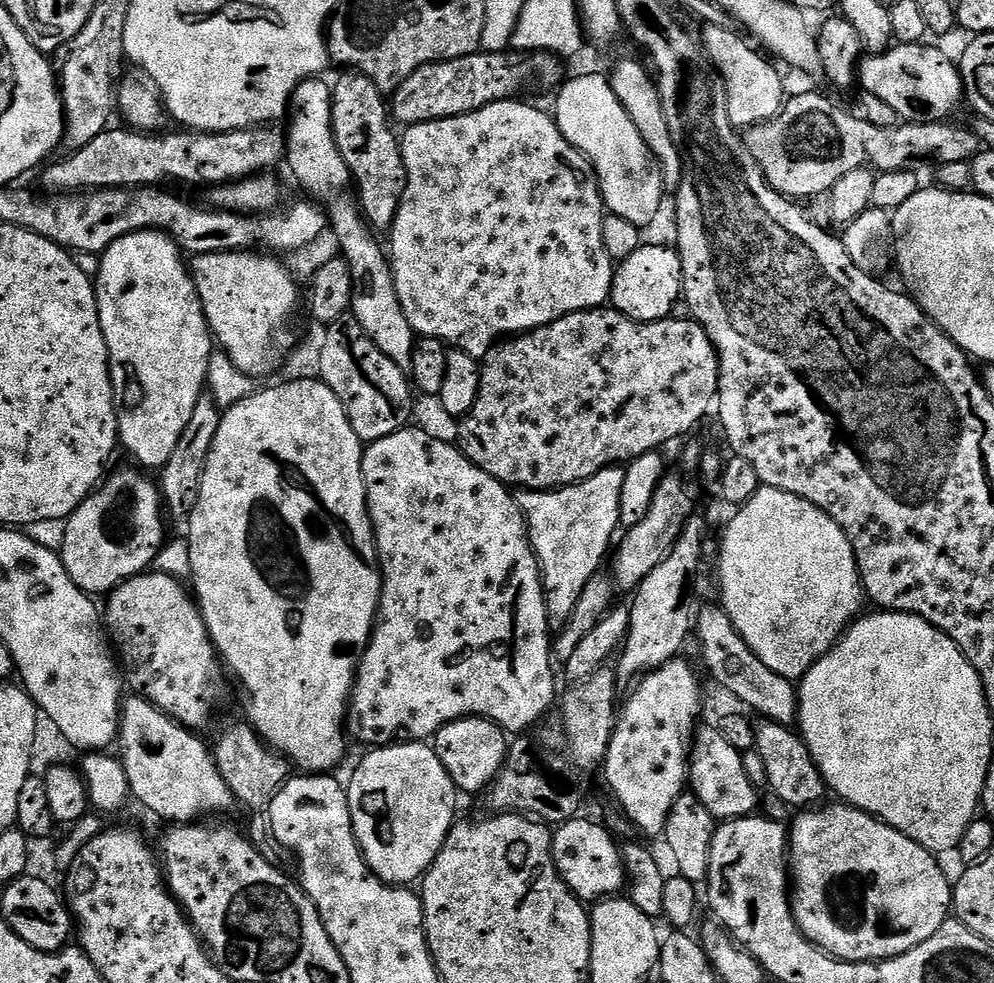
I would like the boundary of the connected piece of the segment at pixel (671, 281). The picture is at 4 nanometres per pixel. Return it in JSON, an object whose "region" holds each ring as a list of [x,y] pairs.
{"region":[[[645,243],[630,258],[619,261],[612,277],[611,307],[616,311],[649,324],[655,320],[666,320],[671,317],[672,307],[682,300],[682,266],[680,254],[675,247],[663,248],[660,244]]]}

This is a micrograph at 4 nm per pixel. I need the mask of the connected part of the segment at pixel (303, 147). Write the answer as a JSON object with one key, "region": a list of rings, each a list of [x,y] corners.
{"region":[[[309,78],[303,80],[298,87],[296,87],[296,93],[292,95],[292,103],[290,105],[290,120],[292,116],[292,125],[286,128],[286,168],[292,171],[292,176],[309,192],[313,201],[319,202],[326,209],[326,220],[330,225],[330,229],[334,234],[338,236],[338,242],[340,243],[340,250],[342,253],[342,259],[348,264],[349,272],[352,275],[352,304],[350,314],[358,322],[358,326],[362,326],[362,330],[366,330],[366,334],[370,338],[370,342],[374,342],[374,346],[378,346],[378,350],[382,350],[382,354],[386,354],[386,358],[390,358],[390,362],[394,362],[398,367],[407,370],[410,366],[410,354],[414,350],[416,341],[418,339],[415,332],[413,332],[410,322],[406,322],[406,314],[402,314],[402,302],[398,302],[398,292],[394,290],[394,284],[392,282],[392,266],[386,255],[385,249],[375,240],[377,237],[374,235],[373,229],[366,223],[357,200],[357,197],[353,195],[349,189],[353,187],[354,181],[352,178],[352,172],[348,169],[348,164],[342,158],[342,154],[338,150],[336,145],[336,139],[334,138],[334,130],[332,129],[332,90],[326,83],[323,84],[323,79]]]}

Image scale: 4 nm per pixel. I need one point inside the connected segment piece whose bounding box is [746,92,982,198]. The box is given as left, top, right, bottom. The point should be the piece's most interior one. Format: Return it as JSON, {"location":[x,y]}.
{"location":[810,145]}

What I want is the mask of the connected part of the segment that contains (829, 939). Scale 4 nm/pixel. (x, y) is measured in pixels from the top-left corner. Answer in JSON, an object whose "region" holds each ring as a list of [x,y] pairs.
{"region":[[[825,803],[815,810],[801,811],[797,815],[800,817],[793,824],[790,824],[790,903],[792,905],[792,917],[794,917],[796,924],[802,930],[802,934],[811,944],[815,944],[817,948],[827,952],[829,956],[835,959],[846,960],[849,964],[893,960],[896,956],[914,950],[914,946],[926,942],[926,938],[930,938],[947,922],[950,913],[953,911],[953,885],[950,880],[948,884],[947,874],[940,869],[940,864],[936,861],[939,859],[933,853],[926,851],[918,842],[906,838],[906,834],[894,830],[886,822],[879,820],[878,817],[871,816],[869,812],[858,810],[853,804],[835,803]]]}

